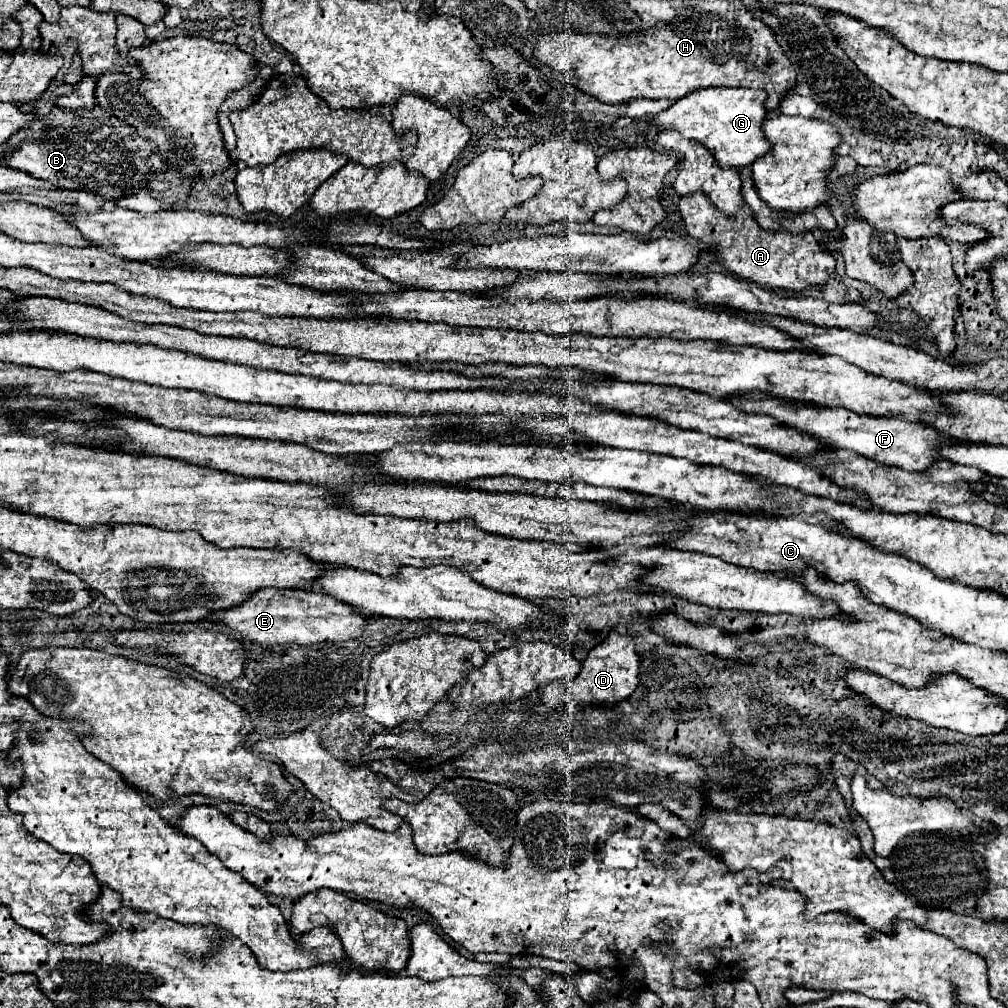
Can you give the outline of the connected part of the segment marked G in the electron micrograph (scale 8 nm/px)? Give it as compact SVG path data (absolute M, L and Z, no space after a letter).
M702 88L680 98L674 106L654 116L652 122L658 126L658 130L672 126L678 128L684 138L704 144L708 150L712 150L722 168L742 168L750 166L772 148L762 130L768 116L766 98L768 94L764 90Z

